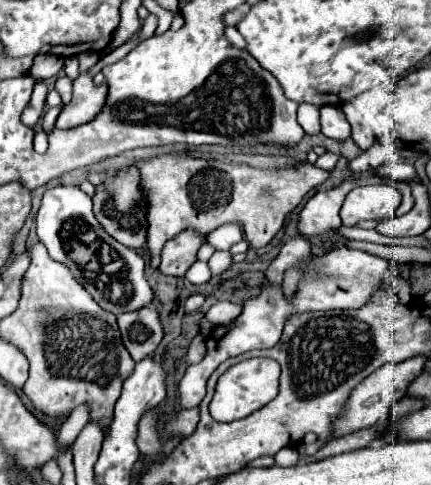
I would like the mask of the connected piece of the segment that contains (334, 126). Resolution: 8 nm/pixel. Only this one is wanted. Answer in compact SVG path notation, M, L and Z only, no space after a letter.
M320 108L320 124L322 124L322 134L338 142L348 140L352 134L352 126L346 120L342 108Z

